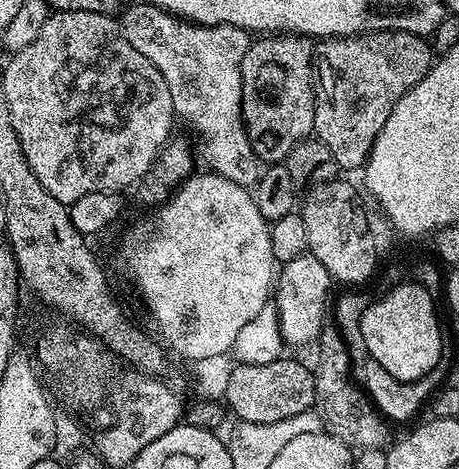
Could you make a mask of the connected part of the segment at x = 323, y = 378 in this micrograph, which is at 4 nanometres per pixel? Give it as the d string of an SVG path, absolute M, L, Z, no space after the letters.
M334 321L323 322L322 331L316 340L317 347L318 364L313 364L312 367L316 381L314 402L316 410L325 423L325 430L329 434L335 435L341 443L345 443L351 449L385 448L391 442L391 424L378 414L366 392L356 382L355 376L354 379L350 376L352 364L349 349L346 347Z

